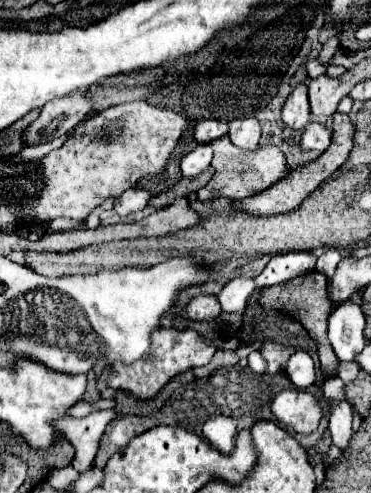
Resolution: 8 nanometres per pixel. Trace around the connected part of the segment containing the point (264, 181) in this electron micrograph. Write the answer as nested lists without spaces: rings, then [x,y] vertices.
[[[228,136],[216,138],[210,142],[212,150],[214,150],[214,158],[212,158],[212,166],[214,166],[214,176],[212,180],[198,190],[198,200],[212,200],[212,198],[246,198],[246,196],[254,196],[256,192],[266,190],[270,184],[278,182],[282,176],[288,174],[288,164],[284,154],[276,148],[276,146],[262,146],[256,150],[242,150],[238,146],[234,146],[230,142]]]

